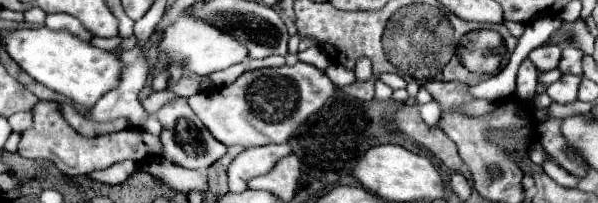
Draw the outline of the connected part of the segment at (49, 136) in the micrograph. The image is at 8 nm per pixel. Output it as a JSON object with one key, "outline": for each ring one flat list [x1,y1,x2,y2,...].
{"outline":[[40,101,32,113,34,113,34,123,30,129,26,129,22,133,22,139,18,143,18,153,26,159,52,161,64,175,70,175,70,177,88,175,92,171,106,169,114,163,120,163,124,159,142,163,148,159,162,157,160,139,150,135,144,129,132,127,132,129,124,129,120,133,110,133,110,135,100,135,100,137,84,137,66,123,66,119,60,113,60,103,56,103,56,101]]}

